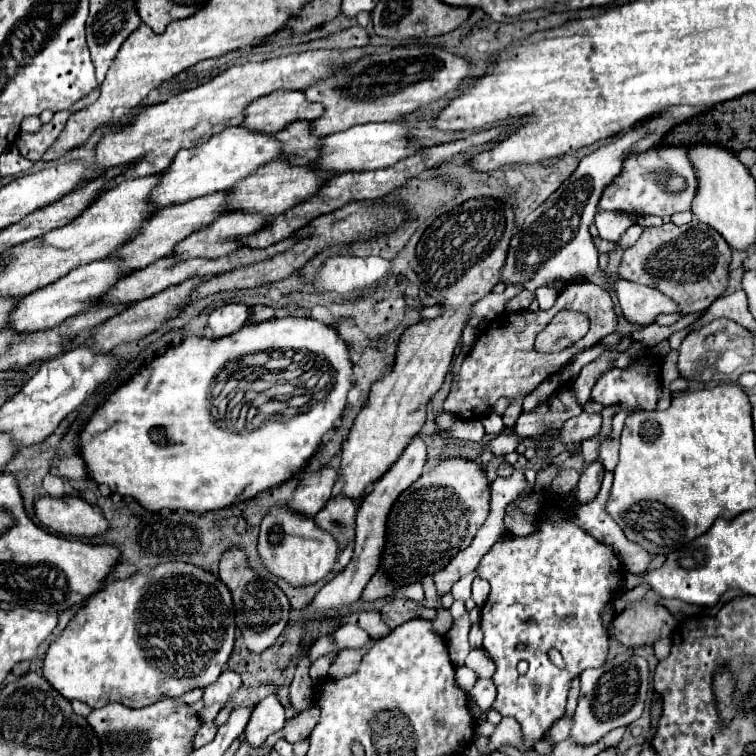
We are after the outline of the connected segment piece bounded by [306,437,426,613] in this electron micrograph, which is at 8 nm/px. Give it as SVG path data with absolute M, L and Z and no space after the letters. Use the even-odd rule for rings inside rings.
M414 437L412 443L404 449L404 453L400 455L400 459L394 463L394 467L390 467L384 477L380 481L374 483L372 493L368 493L362 501L362 505L358 507L358 517L356 517L356 547L354 547L354 555L352 561L334 577L330 579L320 593L314 597L310 609L306 609L308 613L328 613L328 611L344 611L348 609L364 591L364 587L368 585L368 581L372 579L372 575L378 571L380 561L382 561L382 551L384 551L384 539L386 539L386 519L388 513L394 505L394 501L398 499L398 495L402 491L406 491L420 475L426 463L426 445L420 437Z

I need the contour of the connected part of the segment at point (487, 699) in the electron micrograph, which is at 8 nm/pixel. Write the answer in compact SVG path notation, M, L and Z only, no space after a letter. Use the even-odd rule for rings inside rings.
M478 679L470 695L482 707L482 711L488 711L496 699L496 685L492 679Z

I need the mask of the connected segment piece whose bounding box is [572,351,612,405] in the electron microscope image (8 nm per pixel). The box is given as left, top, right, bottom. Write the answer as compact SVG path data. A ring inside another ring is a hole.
M610 351L610 353L602 353L596 361L588 363L588 365L580 371L580 375L576 377L576 381L572 383L572 391L574 391L574 395L576 395L576 401L580 401L580 405L584 405L584 403L590 399L590 391L592 391L596 379L598 379L604 371L612 369L612 365L610 365L610 361L608 361L610 355L612 355L612 351Z

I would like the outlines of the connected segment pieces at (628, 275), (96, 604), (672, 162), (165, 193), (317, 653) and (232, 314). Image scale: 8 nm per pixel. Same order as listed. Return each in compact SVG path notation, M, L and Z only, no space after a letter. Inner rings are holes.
M664 223L662 227L642 231L636 245L624 251L616 275L618 279L654 287L674 299L684 313L696 313L708 309L726 291L730 259L732 249L712 227L704 223Z
M168 563L168 565L158 565L156 569L150 569L148 573L136 573L132 577L126 579L116 579L112 583L108 583L102 591L98 591L96 595L92 595L88 599L88 603L84 607L80 607L76 611L76 615L70 619L68 627L62 631L62 635L50 643L44 661L42 661L42 675L44 679L68 701L82 701L86 705L90 705L92 709L100 709L108 703L122 703L126 707L132 709L140 709L140 707L148 707L152 703L156 703L158 699L164 697L182 697L186 691L190 689L204 689L208 683L216 681L218 675L224 671L226 661L234 649L234 639L236 639L236 619L234 619L234 607L232 607L232 595L230 589L210 571L204 571L202 567L190 565L190 563Z
M658 147L648 149L638 155L630 155L624 159L622 171L618 177L608 183L602 191L598 209L604 211L622 211L628 215L672 215L678 211L690 211L690 203L696 195L696 173L692 171L690 159L684 147ZM672 177L684 179L684 189L678 189Z
M228 127L206 143L178 151L170 167L160 175L158 185L150 191L148 199L156 207L168 207L168 205L186 203L190 199L204 197L216 191L224 191L232 187L232 183L244 179L264 163L276 159L278 155L280 155L280 143L272 135L252 133L244 127Z
M333 634L322 635L310 648L309 657L314 661L318 657L324 656L335 649Z
M228 303L210 313L208 331L210 337L226 337L240 329L246 321L250 321L252 309L244 303Z

